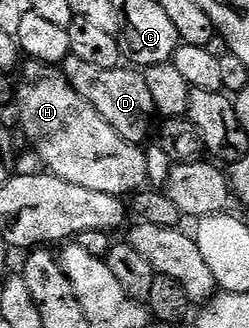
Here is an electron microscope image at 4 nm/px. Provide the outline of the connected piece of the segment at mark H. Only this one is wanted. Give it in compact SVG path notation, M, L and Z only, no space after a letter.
M27 60L22 63L22 74L23 79L17 82L19 122L36 156L50 173L93 192L120 196L134 195L147 186L143 150L136 143L117 136L101 112L73 89L59 66Z

